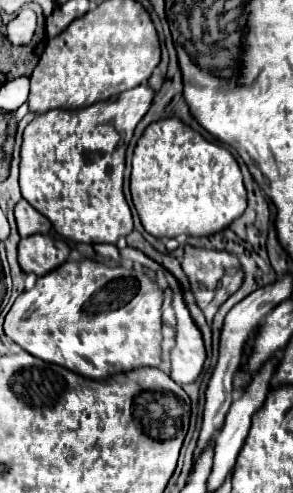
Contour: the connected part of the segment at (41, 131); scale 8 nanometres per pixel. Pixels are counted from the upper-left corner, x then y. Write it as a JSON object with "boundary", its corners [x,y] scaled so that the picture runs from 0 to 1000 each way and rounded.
{"boundary":[[[468,172],[365,205],[317,209],[317,217],[181,221],[119,233],[119,241],[85,258],[65,339],[72,396],[99,416],[113,416],[113,424],[174,448],[181,465],[208,481],[270,493],[392,493],[406,481],[427,481],[454,469],[447,428],[420,396],[427,306],[468,249],[509,225],[522,197],[529,185],[509,172]]]}

